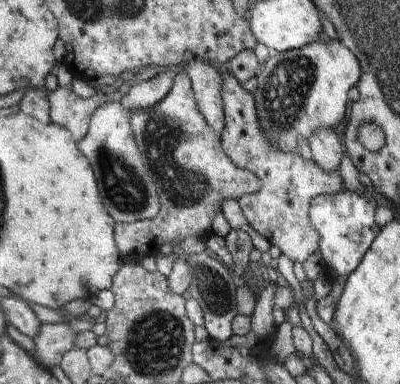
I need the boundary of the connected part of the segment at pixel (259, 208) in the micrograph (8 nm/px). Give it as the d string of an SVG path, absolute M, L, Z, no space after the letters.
M232 74L228 77L226 75L222 75L221 77L221 99L223 101L225 127L219 133L219 140L225 151L225 155L240 169L253 173L261 183L259 191L241 195L237 199L241 211L247 223L255 231L263 235L271 246L278 247L281 250L281 254L289 257L293 262L302 264L319 249L319 233L317 233L315 227L309 221L311 201L319 195L335 195L335 193L339 193L343 187L341 173L339 173L339 169L335 169L335 171L323 171L313 159L307 160L299 155L299 150L281 151L281 149L275 149L271 145L271 139L267 139L265 133L259 127L254 94L247 91Z

